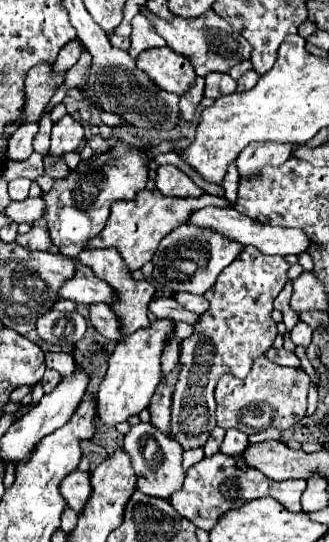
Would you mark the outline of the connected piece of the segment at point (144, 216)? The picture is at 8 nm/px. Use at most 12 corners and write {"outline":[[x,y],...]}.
{"outline":[[158,189],[112,203],[88,247],[116,247],[130,271],[160,239],[224,197],[168,197]]}

